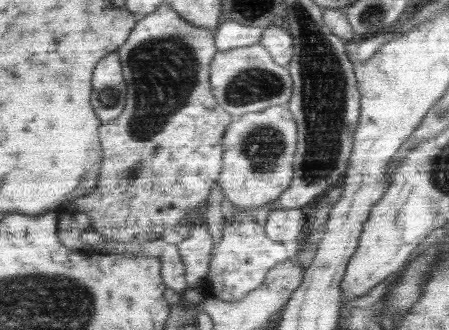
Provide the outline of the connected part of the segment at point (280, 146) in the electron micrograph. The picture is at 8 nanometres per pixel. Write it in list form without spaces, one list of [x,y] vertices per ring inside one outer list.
[[[287,104],[260,112],[244,113],[228,125],[225,133],[225,169],[219,185],[233,206],[250,208],[277,199],[295,179],[295,155],[299,147],[299,126]]]

